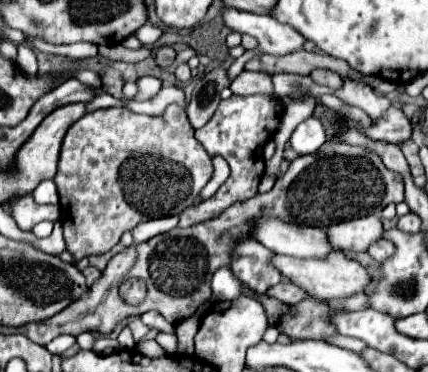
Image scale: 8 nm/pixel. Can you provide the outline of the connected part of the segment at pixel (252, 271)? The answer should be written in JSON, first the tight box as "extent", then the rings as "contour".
{"extent":[231,237,281,293],"contour":[[[249,237],[237,239],[231,253],[231,271],[239,281],[251,285],[251,289],[265,293],[269,285],[277,285],[281,281],[277,269],[269,265],[269,257],[273,257],[273,253],[263,245],[257,245],[257,241]]]}

